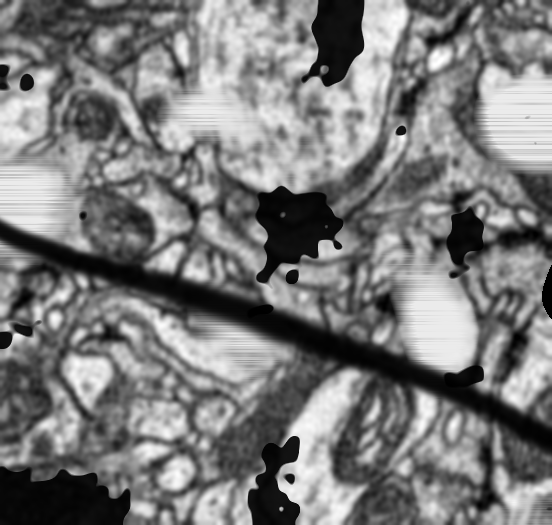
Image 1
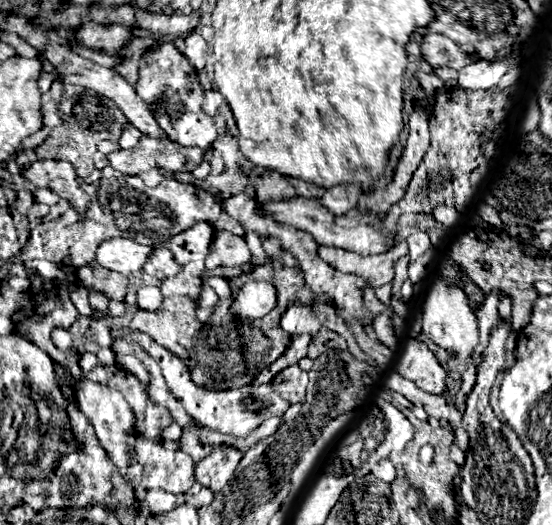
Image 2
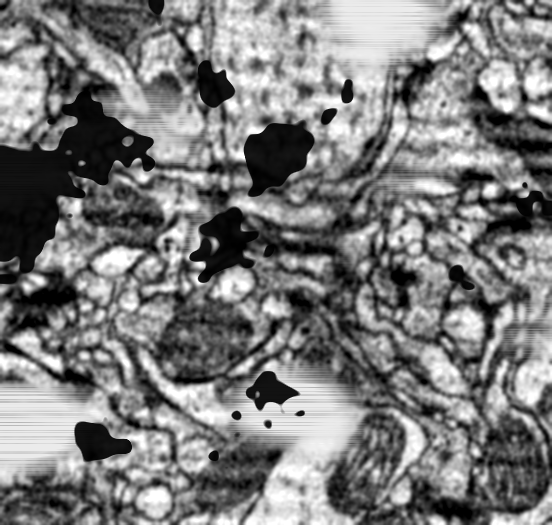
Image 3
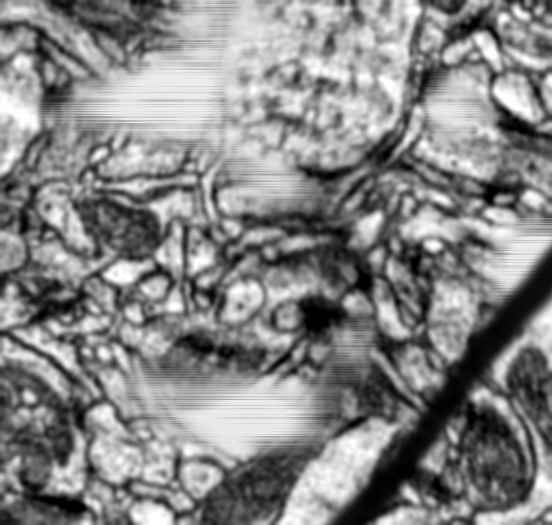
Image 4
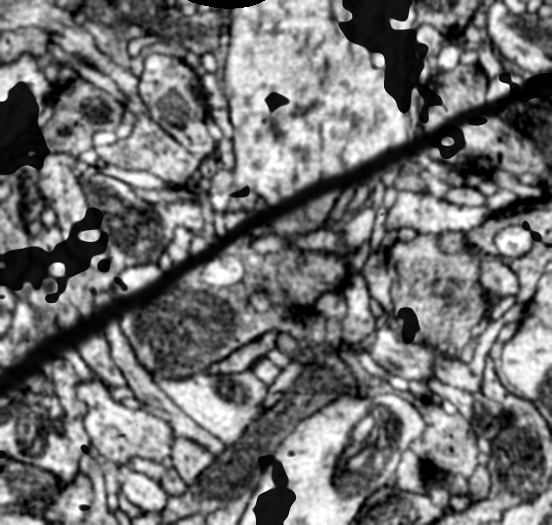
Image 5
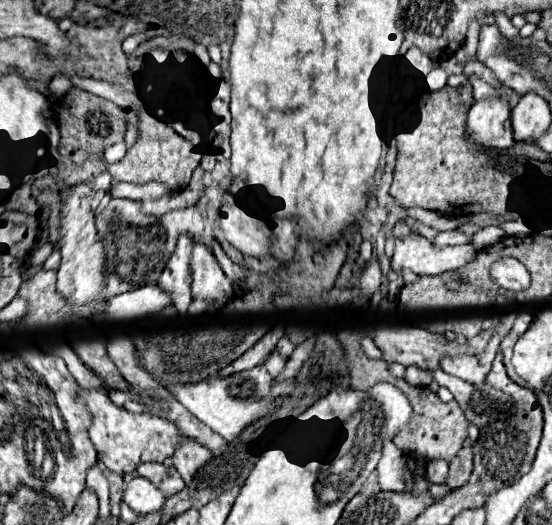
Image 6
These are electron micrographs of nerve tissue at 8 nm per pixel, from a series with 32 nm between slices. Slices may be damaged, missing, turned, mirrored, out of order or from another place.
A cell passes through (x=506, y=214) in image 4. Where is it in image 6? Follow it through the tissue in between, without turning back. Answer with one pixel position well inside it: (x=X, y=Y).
(x=443, y=240)

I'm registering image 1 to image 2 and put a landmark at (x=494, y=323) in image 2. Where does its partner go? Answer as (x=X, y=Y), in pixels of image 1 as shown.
(x=494, y=329)

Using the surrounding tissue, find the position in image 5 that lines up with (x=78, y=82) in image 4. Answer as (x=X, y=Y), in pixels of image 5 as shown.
(x=82, y=80)

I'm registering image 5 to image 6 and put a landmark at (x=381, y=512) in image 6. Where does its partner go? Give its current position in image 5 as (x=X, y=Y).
(x=402, y=512)

